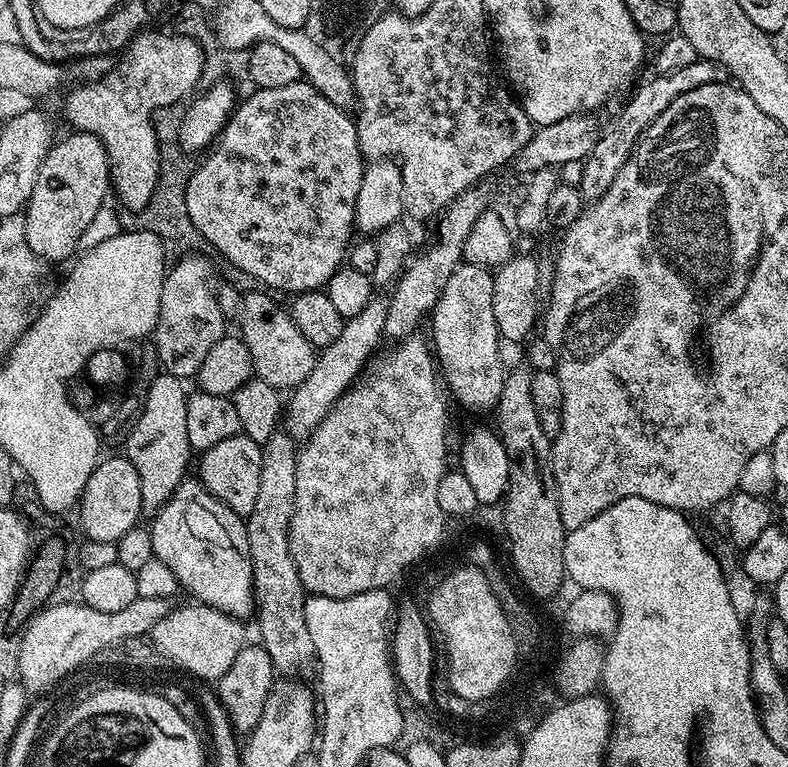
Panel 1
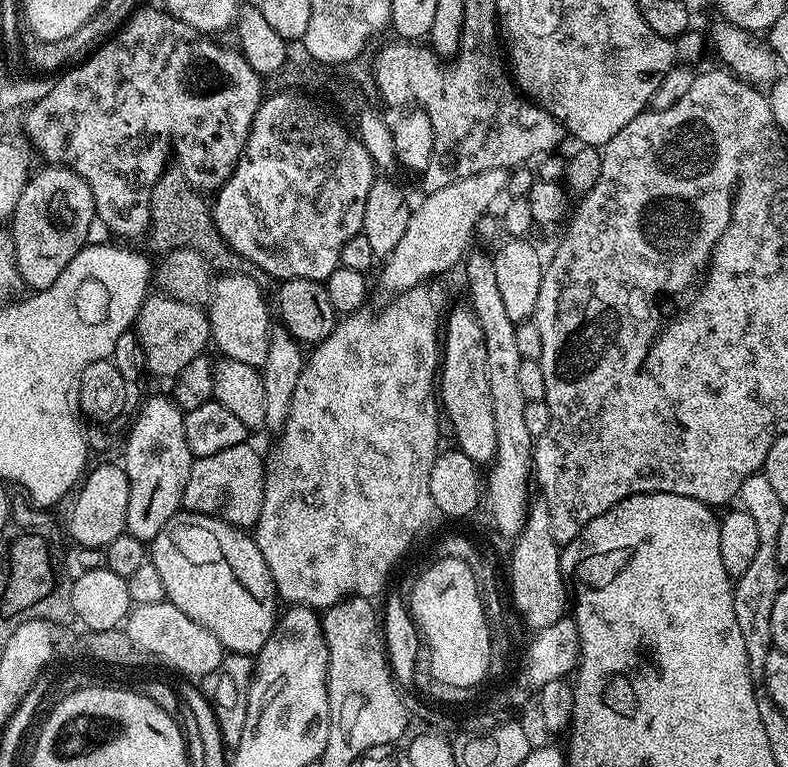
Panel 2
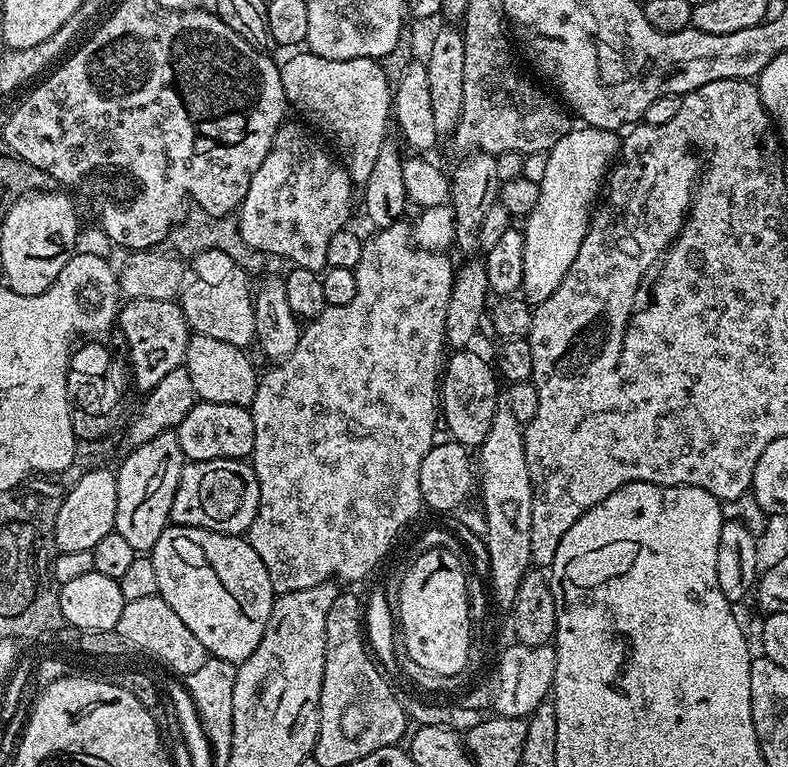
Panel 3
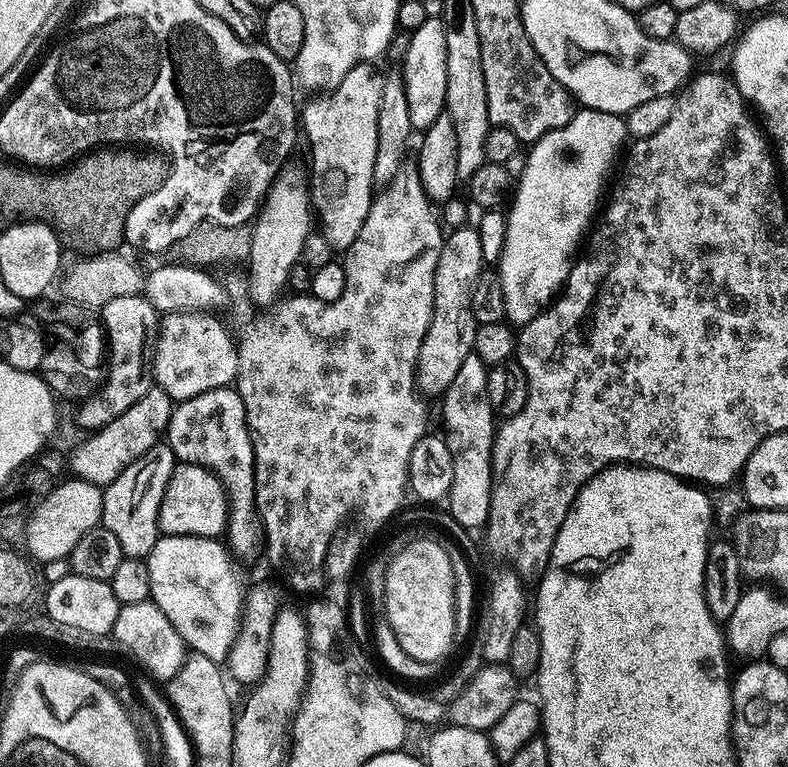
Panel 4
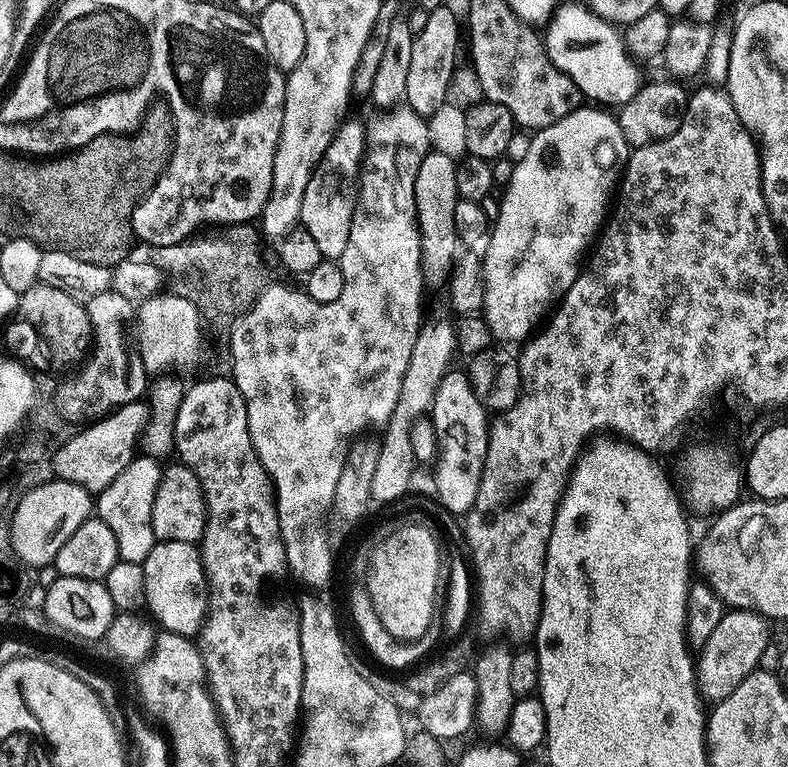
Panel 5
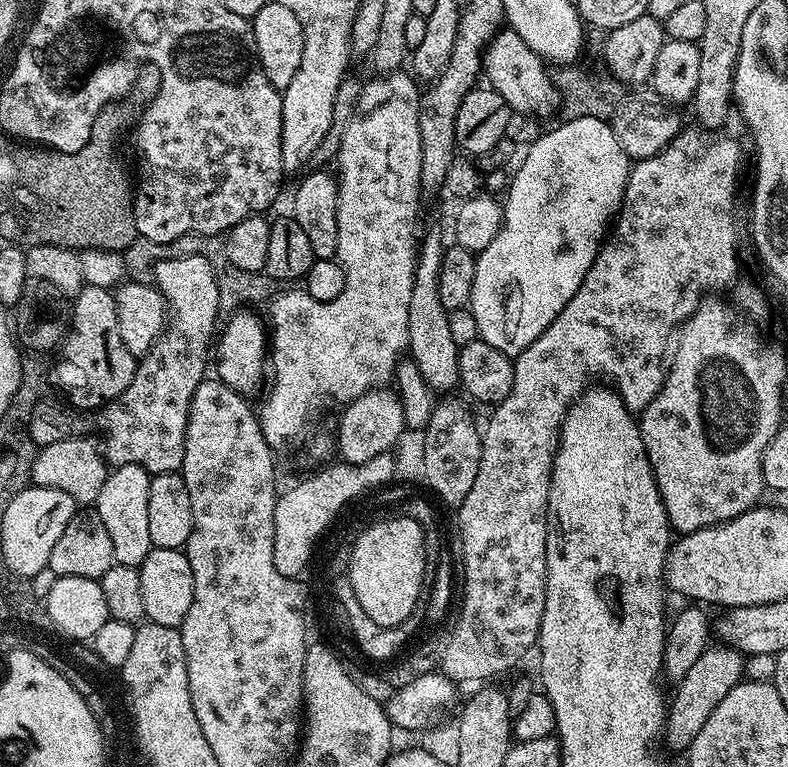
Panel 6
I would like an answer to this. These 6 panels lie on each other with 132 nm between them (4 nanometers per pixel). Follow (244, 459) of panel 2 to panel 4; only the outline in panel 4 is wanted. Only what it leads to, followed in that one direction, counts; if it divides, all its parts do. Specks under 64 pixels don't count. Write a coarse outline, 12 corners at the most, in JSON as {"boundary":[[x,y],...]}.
{"boundary":[[177,463],[165,536],[223,537],[228,494],[209,468]]}

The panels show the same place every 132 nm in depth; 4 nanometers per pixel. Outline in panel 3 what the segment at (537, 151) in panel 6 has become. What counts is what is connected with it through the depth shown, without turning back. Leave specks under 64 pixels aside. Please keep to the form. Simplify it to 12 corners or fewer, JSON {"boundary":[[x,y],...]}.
{"boundary":[[576,126],[547,152],[522,224],[520,292],[558,290],[617,159],[611,128]]}

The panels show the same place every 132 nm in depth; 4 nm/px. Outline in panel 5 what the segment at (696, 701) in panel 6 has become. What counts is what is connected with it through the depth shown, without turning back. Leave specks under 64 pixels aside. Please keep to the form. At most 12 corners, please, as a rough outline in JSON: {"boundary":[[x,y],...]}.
{"boundary":[[741,608],[698,648],[705,701],[759,669],[769,621]]}

